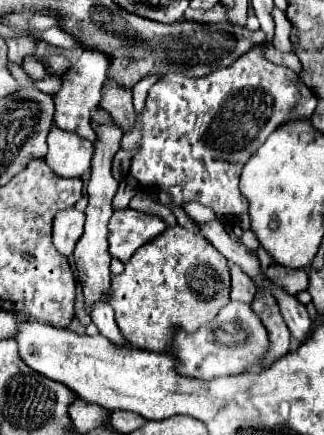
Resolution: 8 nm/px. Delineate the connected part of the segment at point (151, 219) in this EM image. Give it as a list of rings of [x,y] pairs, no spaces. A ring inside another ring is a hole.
[[[133,208],[115,210],[109,222],[111,256],[121,262],[127,262],[137,248],[163,234],[165,228],[167,226],[159,216],[145,214]]]

